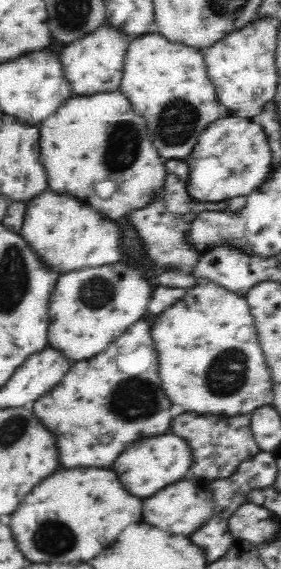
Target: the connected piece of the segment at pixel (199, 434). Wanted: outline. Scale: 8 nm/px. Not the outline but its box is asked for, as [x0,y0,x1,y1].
[172,412,260,480]

